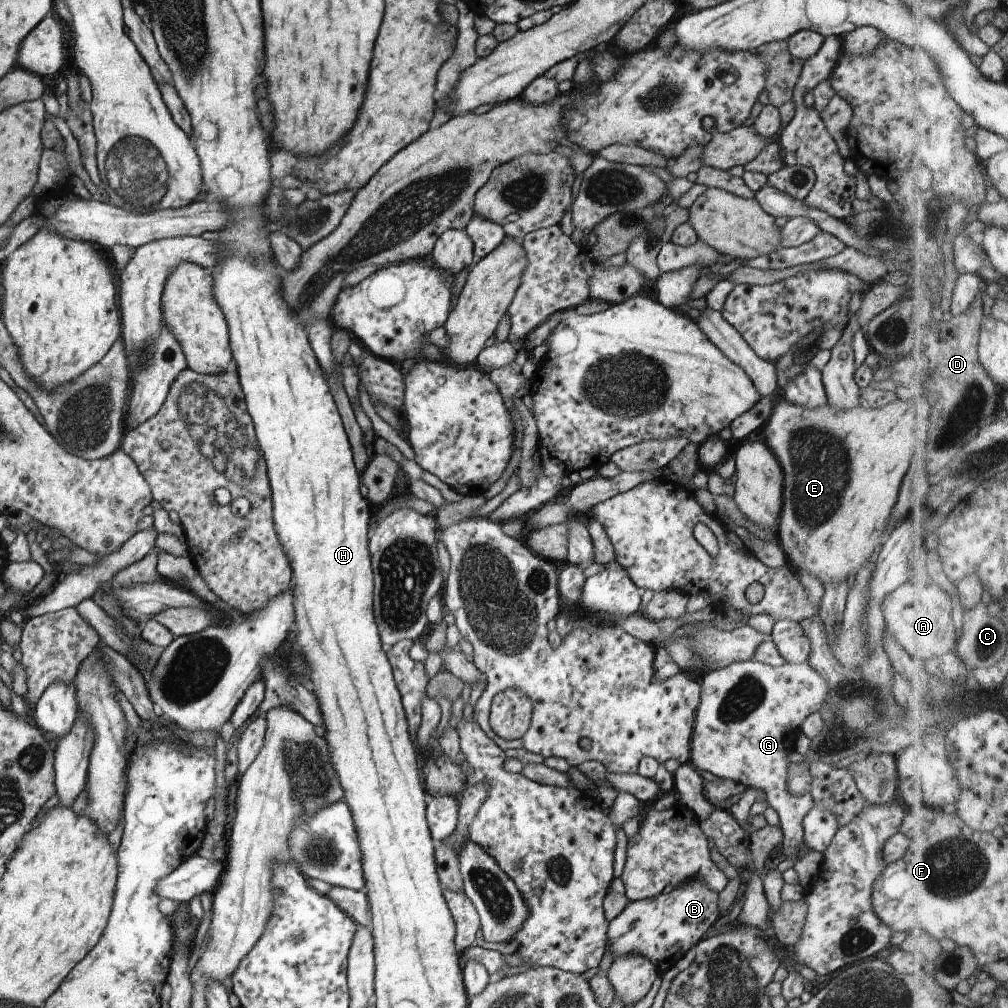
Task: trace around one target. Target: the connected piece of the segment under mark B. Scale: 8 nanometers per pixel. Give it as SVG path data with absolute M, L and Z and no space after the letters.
M692 878L692 880L686 880L676 887L667 889L659 896L628 902L628 906L609 923L607 950L612 952L613 958L626 956L626 954L646 956L652 964L656 964L662 974L662 964L674 966L681 958L684 958L688 950L696 947L706 931L711 929L719 919L718 899L718 892L710 890L700 878Z

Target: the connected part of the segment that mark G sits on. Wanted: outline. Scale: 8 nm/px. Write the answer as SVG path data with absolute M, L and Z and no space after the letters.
M755 659L734 662L730 666L708 671L701 685L700 705L695 713L692 732L689 762L699 772L710 772L720 779L732 780L744 784L749 789L762 790L771 806L780 817L781 830L784 834L784 862L777 869L784 872L793 868L801 858L800 844L804 837L803 819L812 810L814 800L808 795L795 796L788 793L787 773L790 753L795 749L797 734L801 731L802 722L810 714L819 712L828 698L828 686L824 678L813 668L802 663L786 663L780 667L767 666Z

